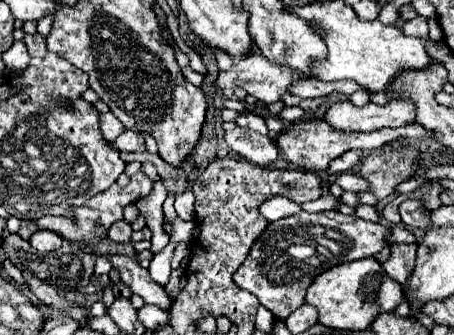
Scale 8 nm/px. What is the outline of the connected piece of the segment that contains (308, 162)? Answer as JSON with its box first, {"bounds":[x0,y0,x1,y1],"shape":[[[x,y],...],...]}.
{"bounds":[274,119,434,171],"shape":[[[312,119],[312,121],[294,123],[294,127],[290,131],[274,137],[280,153],[290,163],[294,163],[296,167],[306,169],[306,171],[326,171],[330,161],[334,161],[336,157],[340,157],[342,153],[346,153],[350,149],[360,149],[360,151],[370,153],[370,151],[378,151],[384,145],[388,145],[392,141],[398,141],[398,139],[428,141],[428,139],[434,139],[434,135],[426,133],[426,129],[422,129],[416,121],[414,121],[414,125],[404,125],[402,129],[376,129],[376,131],[370,131],[370,133],[354,133],[354,131],[336,131],[328,123],[324,123],[320,119]]]}

